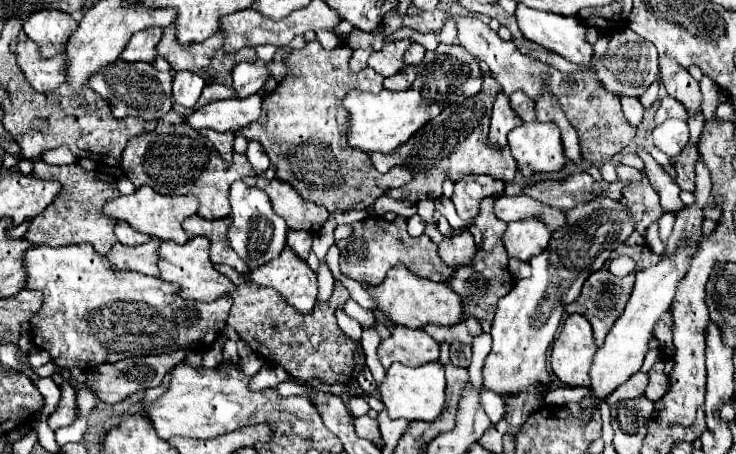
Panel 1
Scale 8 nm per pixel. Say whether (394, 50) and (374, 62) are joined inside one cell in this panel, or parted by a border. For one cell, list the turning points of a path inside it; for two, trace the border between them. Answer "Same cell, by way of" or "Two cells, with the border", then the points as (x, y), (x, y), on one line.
Same cell, by way of (386, 61)

